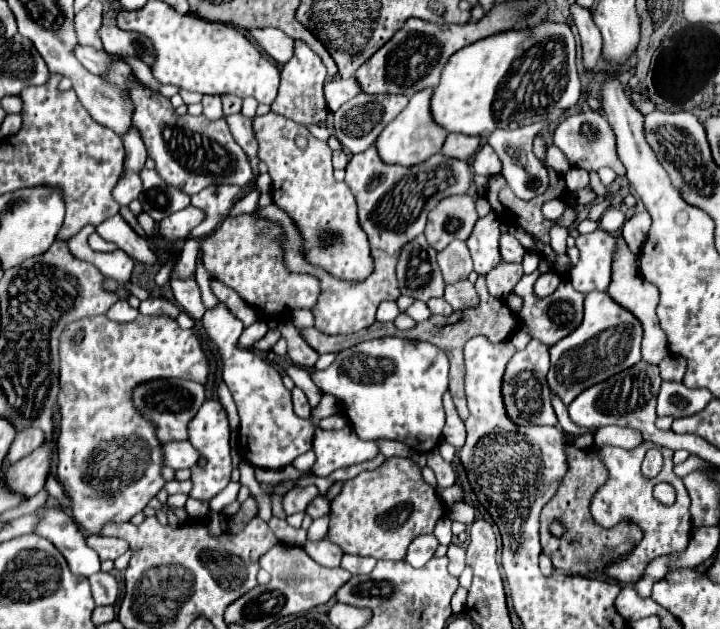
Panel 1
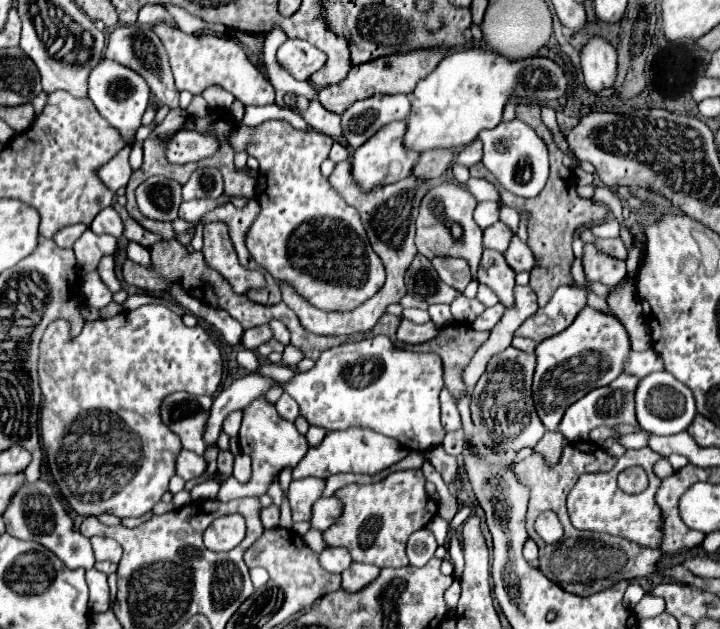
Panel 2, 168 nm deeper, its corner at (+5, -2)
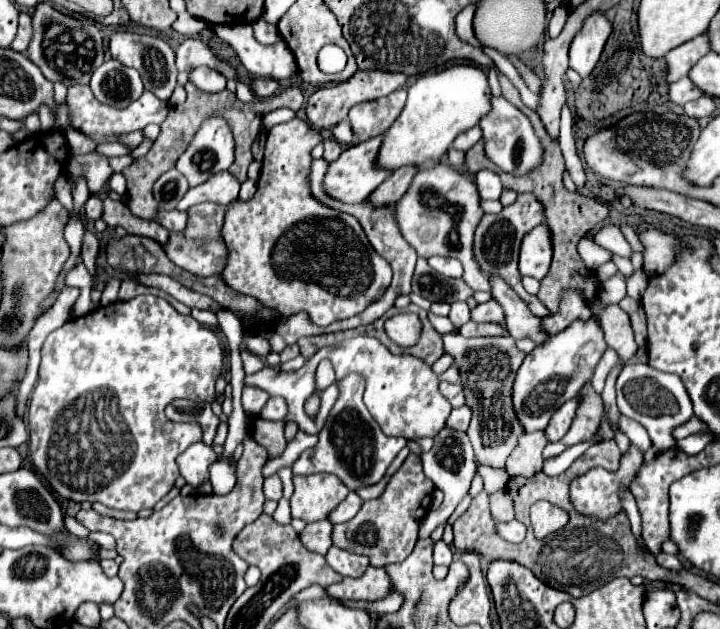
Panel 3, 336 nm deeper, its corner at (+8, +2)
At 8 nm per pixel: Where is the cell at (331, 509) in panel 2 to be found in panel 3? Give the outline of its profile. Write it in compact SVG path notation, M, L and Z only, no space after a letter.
M349 492L349 496L329 514L329 522L333 522L333 524L349 522L359 512L361 504L363 504L363 500L355 492Z

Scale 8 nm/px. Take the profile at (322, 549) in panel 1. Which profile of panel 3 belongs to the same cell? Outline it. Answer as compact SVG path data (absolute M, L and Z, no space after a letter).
M331 546L331 550L327 552L327 562L329 566L339 572L341 576L349 576L349 578L359 578L365 574L365 568L369 566L369 558L367 556L357 556L353 552L341 550L337 546Z

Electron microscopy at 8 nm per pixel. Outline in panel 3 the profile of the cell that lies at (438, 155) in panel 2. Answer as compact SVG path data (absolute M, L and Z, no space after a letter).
M405 166L405 168L399 168L397 172L393 172L385 182L381 182L381 186L377 186L369 194L371 206L379 208L379 206L397 204L397 200L401 200L401 196L409 188L415 174L417 174L417 168L413 168L413 166Z

